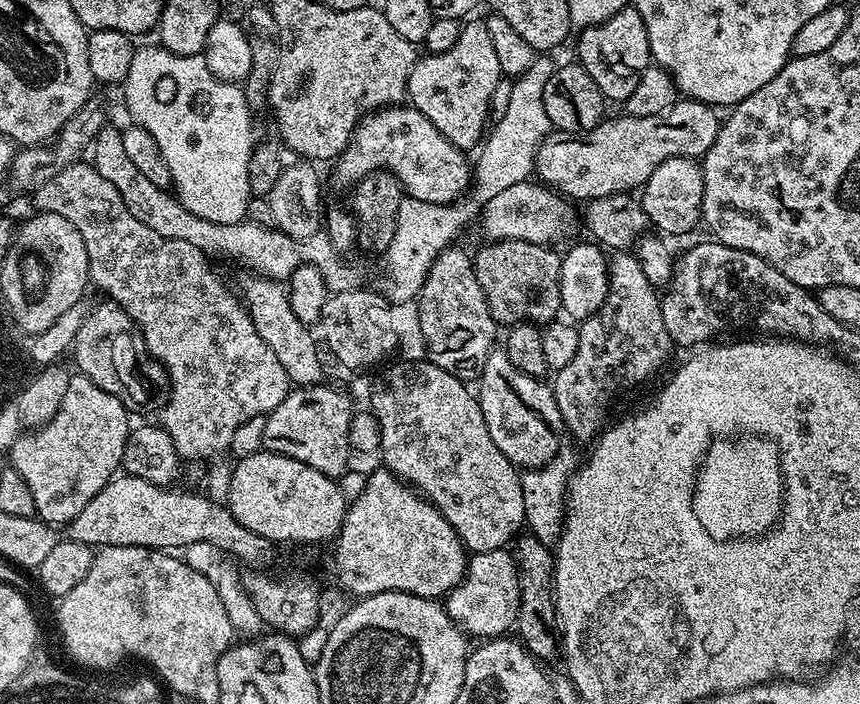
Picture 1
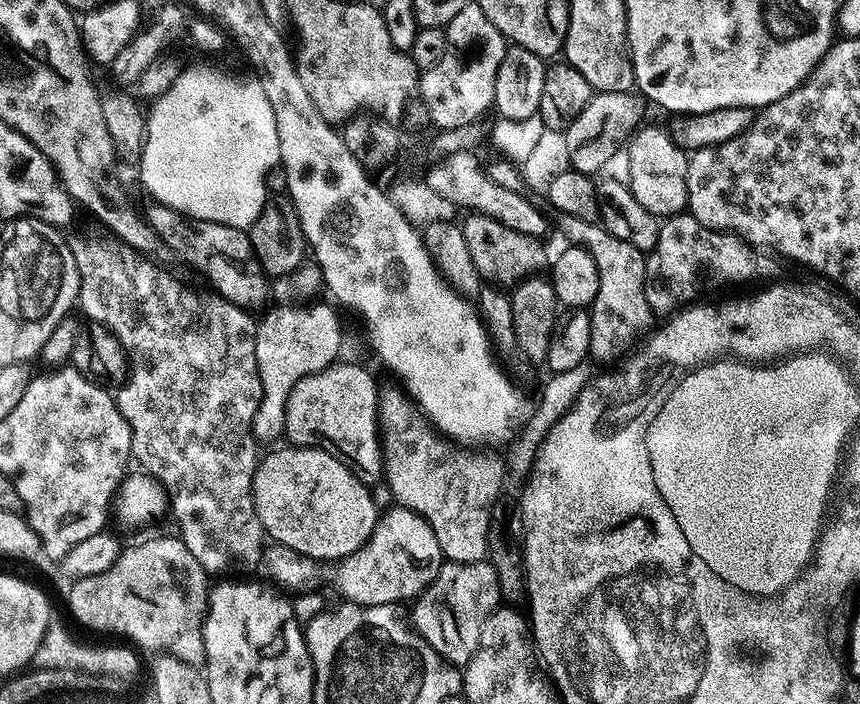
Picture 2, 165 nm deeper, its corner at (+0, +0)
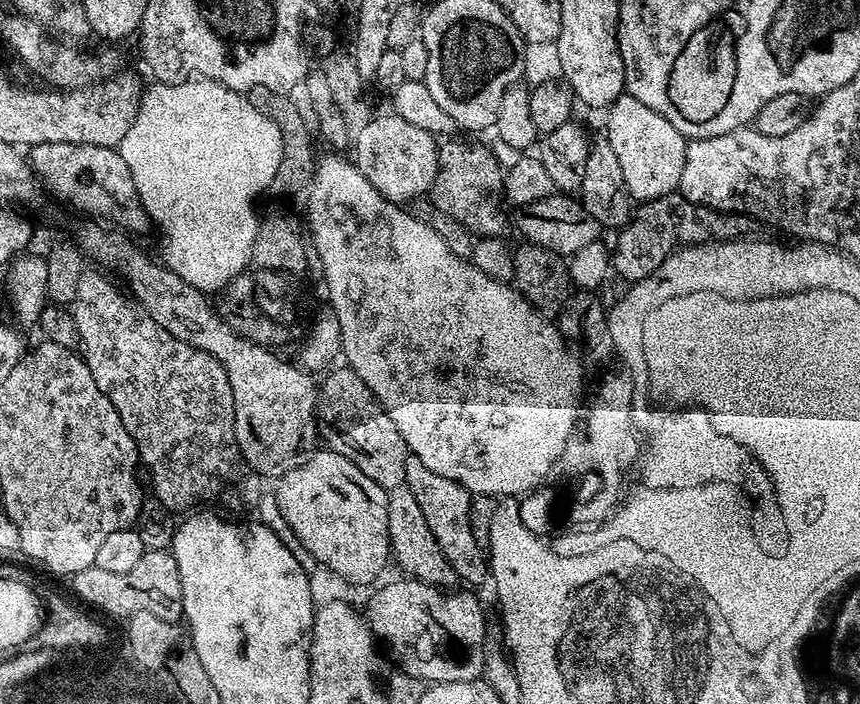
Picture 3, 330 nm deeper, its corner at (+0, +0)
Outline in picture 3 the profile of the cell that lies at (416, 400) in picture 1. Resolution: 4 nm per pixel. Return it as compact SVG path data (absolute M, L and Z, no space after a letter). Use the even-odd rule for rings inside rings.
M409 455L406 462L404 483L410 494L414 494L422 514L426 517L426 523L430 525L430 531L434 533L434 538L438 538L438 546L446 562L450 562L457 581L465 580L468 584L489 583L489 557L486 555L486 549L478 546L471 530L470 510L473 493L450 478L442 478L442 474L434 474L434 470L426 470L420 459L413 455Z

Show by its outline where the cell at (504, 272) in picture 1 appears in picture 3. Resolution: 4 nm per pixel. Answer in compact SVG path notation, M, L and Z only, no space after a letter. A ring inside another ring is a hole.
M452 138L447 142L439 145L439 153L437 156L437 176L433 180L430 198L434 202L434 206L438 206L438 210L443 210L445 214L450 214L450 218L455 218L458 222L462 222L462 226L466 226L473 237L500 238L505 234L508 224L510 228L510 216L504 213L506 209L506 201L504 198L504 173L505 169L500 168L500 164L496 161L496 156L488 148L483 148L480 144L467 144L461 138Z

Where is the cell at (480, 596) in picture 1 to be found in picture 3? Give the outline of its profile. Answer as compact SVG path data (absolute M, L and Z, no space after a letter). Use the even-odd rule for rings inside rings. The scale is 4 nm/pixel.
M399 579L393 584L386 585L385 588L377 587L375 589L377 592L373 594L372 601L368 604L368 612L366 611L366 619L373 633L385 645L388 643L392 647L391 655L398 661L399 667L420 682L441 684L481 679L484 676L486 619L484 620L484 608L480 605L479 598L471 596L468 592L436 588L421 580Z

